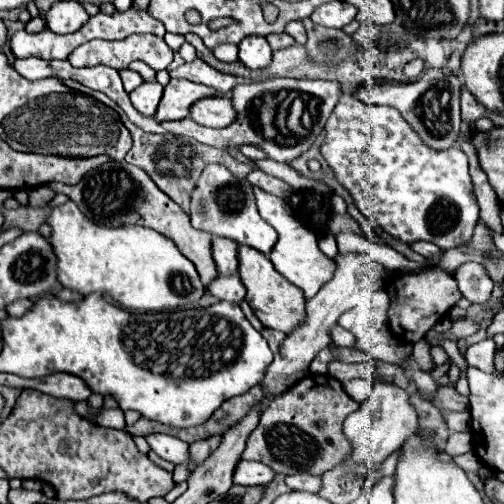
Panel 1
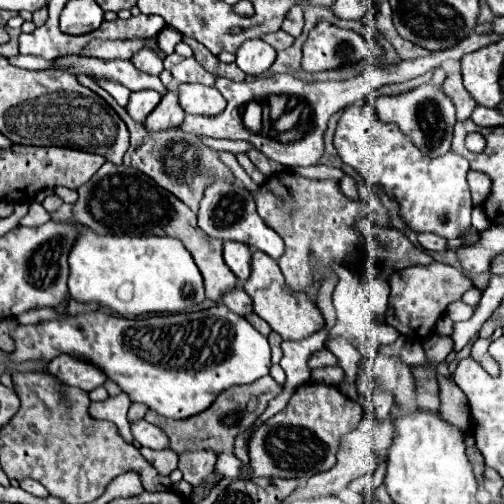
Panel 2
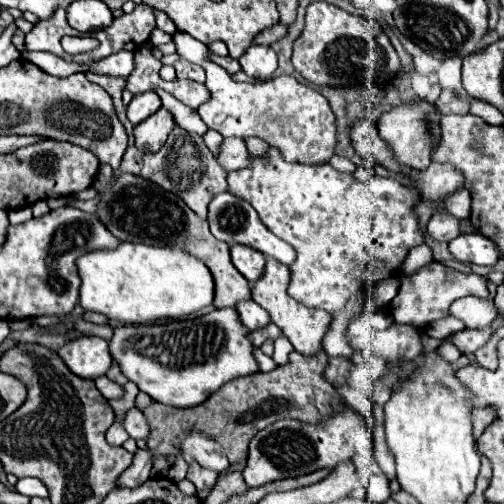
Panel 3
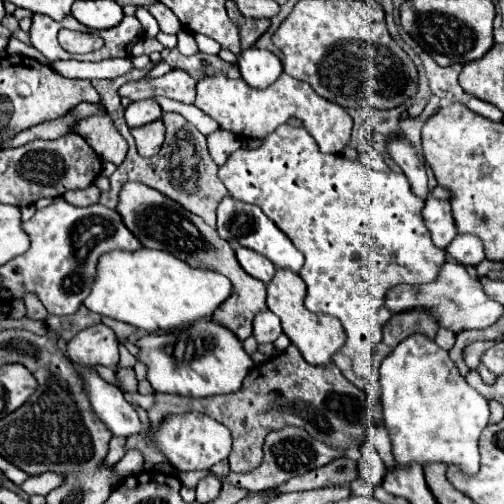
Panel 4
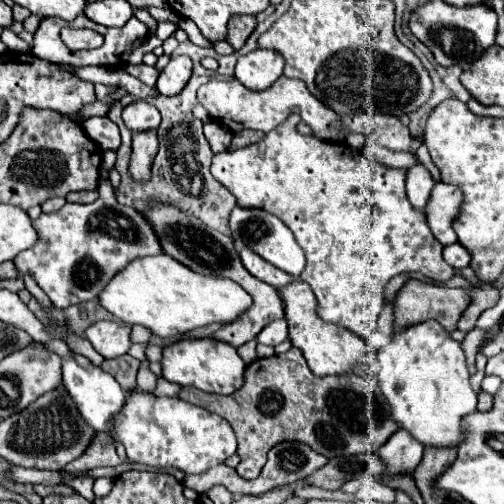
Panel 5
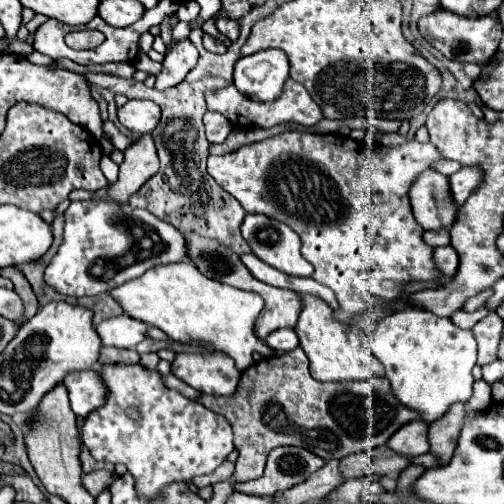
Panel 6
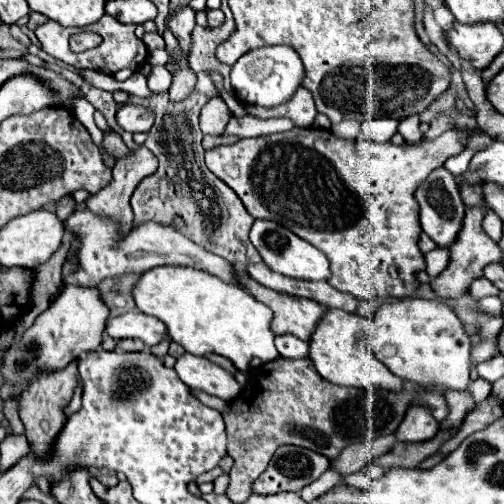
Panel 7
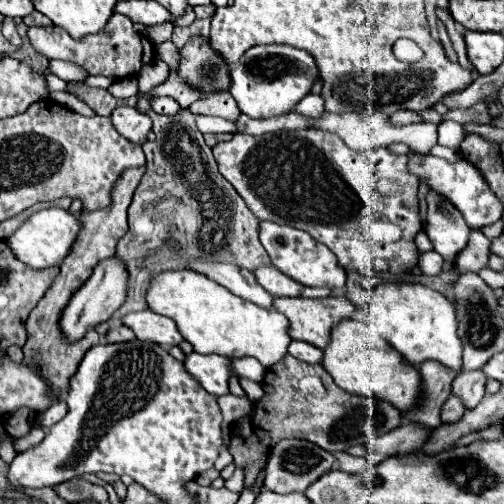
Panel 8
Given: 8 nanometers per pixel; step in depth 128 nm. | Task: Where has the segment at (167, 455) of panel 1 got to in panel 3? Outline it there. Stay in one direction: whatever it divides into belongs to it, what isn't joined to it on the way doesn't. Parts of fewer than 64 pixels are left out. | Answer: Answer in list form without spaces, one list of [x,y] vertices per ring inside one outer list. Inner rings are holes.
[[[130,408],[130,410],[124,412],[122,426],[130,434],[130,438],[134,438],[134,440],[148,436],[148,422],[138,408]]]

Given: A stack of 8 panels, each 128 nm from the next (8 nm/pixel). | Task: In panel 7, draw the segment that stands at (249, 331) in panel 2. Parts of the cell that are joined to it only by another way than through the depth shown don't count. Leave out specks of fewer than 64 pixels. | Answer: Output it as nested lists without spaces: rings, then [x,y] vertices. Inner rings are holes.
[[[186,352],[176,360],[174,370],[178,372],[180,380],[194,390],[208,392],[222,400],[234,400],[240,394],[240,386],[234,376],[212,364],[208,358]]]

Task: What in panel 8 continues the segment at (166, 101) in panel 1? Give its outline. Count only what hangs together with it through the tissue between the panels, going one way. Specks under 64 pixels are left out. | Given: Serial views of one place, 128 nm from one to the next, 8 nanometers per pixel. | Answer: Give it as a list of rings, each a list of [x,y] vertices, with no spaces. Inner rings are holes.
[[[132,168],[128,172],[122,174],[122,178],[116,182],[114,190],[112,190],[112,204],[108,208],[96,210],[96,212],[82,212],[80,214],[80,222],[82,222],[82,230],[78,234],[78,240],[74,242],[70,254],[66,256],[66,260],[60,264],[60,274],[54,280],[52,288],[48,290],[48,294],[38,302],[38,306],[30,312],[28,318],[28,342],[24,344],[24,354],[26,358],[32,358],[34,364],[38,364],[46,376],[46,380],[50,382],[52,390],[56,394],[66,394],[68,390],[68,380],[70,376],[76,372],[80,360],[84,358],[84,352],[88,352],[88,348],[92,348],[94,344],[98,344],[100,336],[94,328],[90,328],[84,338],[76,340],[76,342],[68,342],[64,332],[60,330],[60,316],[64,312],[64,308],[68,306],[68,300],[72,298],[74,290],[80,288],[92,274],[94,266],[108,256],[114,256],[116,252],[116,242],[126,234],[128,224],[126,224],[126,210],[130,206],[132,194],[140,182],[144,174],[144,168]]]

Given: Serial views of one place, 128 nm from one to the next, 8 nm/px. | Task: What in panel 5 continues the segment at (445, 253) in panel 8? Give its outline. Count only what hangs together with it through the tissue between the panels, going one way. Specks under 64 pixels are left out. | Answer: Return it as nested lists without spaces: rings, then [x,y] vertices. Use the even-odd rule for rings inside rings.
[[[412,166],[406,174],[406,192],[408,200],[416,210],[426,210],[430,192],[436,186],[432,174],[424,166]]]

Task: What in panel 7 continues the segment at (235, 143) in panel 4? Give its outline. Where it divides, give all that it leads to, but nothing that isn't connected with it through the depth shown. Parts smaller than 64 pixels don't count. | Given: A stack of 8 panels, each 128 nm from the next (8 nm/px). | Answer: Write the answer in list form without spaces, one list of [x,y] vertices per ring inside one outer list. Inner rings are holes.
[[[214,96],[200,110],[200,128],[202,128],[204,134],[220,136],[230,118],[232,118],[232,112],[226,106],[226,102],[220,96]]]

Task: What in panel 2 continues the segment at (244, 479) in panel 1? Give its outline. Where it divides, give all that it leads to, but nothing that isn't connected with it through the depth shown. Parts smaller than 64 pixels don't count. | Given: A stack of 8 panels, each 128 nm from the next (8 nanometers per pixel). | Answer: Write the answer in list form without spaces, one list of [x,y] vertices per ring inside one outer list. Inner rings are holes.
[[[218,454],[218,460],[214,464],[216,472],[220,472],[222,476],[228,476],[228,478],[236,478],[236,476],[248,476],[250,468],[244,466],[236,456],[228,456],[228,454]]]

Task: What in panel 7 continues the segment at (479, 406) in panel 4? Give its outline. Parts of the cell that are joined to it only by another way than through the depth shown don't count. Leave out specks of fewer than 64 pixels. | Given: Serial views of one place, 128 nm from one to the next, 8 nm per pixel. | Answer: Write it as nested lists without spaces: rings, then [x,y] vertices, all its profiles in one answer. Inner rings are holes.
[[[402,298],[392,304],[382,304],[374,318],[362,318],[364,344],[374,352],[374,356],[388,366],[388,370],[404,380],[416,382],[420,386],[434,386],[438,392],[448,388],[462,390],[470,384],[470,336],[466,334],[462,322],[454,310],[442,300],[422,300],[422,298]]]

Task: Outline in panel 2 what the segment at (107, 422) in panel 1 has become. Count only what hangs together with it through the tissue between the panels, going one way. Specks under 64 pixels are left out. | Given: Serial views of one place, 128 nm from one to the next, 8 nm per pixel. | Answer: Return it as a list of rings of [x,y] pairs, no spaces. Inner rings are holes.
[[[120,392],[118,396],[112,396],[104,402],[92,402],[89,406],[89,412],[93,418],[114,422],[120,436],[126,442],[132,444],[134,438],[130,434],[130,424],[128,424],[128,418],[126,418],[130,404],[132,404],[132,400],[128,400],[128,394]]]

